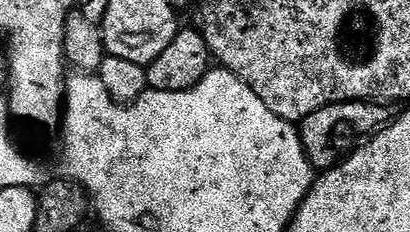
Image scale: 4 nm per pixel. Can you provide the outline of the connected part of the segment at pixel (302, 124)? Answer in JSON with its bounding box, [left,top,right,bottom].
[299,101,391,171]

